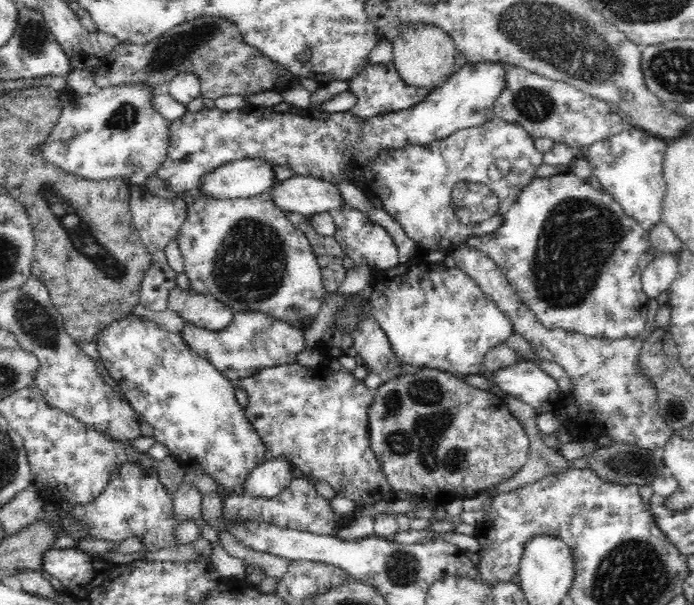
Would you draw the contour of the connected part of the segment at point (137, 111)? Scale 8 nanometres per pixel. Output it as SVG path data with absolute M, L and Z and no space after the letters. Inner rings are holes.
M130 82L98 88L96 92L76 96L74 102L67 104L62 110L59 122L45 145L44 158L58 165L66 173L73 173L92 181L121 177L128 186L146 185L147 177L156 177L156 169L163 163L170 146L167 131L170 122L154 109L153 98L156 94L157 87L148 82Z

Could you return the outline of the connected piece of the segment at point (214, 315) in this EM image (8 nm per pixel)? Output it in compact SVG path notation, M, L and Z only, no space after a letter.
M178 285L167 293L167 308L177 312L185 322L212 332L226 328L235 313L230 305L222 304L209 294L194 292L192 288L182 291Z

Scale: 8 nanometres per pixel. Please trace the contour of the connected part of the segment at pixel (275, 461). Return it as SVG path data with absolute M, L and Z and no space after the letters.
M267 457L249 474L240 493L274 498L297 476L294 465L283 457Z

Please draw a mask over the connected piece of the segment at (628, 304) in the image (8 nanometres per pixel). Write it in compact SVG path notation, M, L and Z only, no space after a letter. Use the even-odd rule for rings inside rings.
M566 170L559 172L555 176L548 178L534 178L511 204L508 212L503 216L502 224L499 225L494 232L482 236L468 236L465 242L473 246L485 256L494 261L502 274L508 279L511 287L514 289L515 295L525 304L535 319L547 328L548 331L562 329L566 331L581 332L586 336L602 337L605 339L632 339L639 337L646 328L646 320L648 320L647 303L649 296L646 295L642 288L642 273L649 262L656 258L656 250L649 243L649 230L652 230L654 224L646 224L647 228L641 221L626 215L622 207L616 202L616 199L606 191L594 190L589 183L582 181L578 176Z

